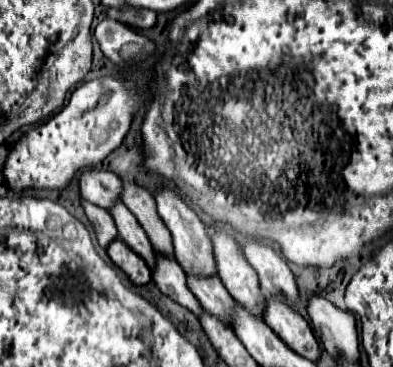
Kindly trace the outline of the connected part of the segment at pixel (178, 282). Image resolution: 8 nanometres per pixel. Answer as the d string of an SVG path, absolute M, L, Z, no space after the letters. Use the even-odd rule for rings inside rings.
M155 253L153 281L161 289L161 293L169 295L173 301L181 303L183 307L187 307L195 315L197 315L197 311L201 311L201 305L197 303L197 299L193 299L193 295L189 295L189 289L185 287L183 267L173 257Z

